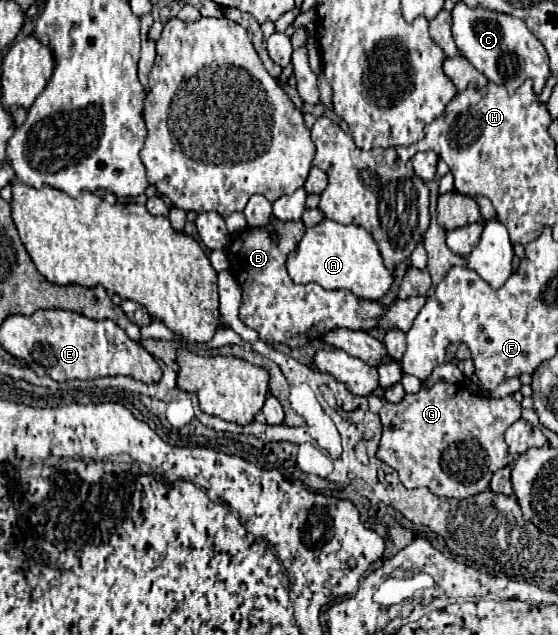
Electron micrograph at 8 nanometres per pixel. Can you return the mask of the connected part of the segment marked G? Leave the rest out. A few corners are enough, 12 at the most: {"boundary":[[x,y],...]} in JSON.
{"boundary":[[463,385],[385,403],[379,459],[465,499],[511,457],[521,405]]}

